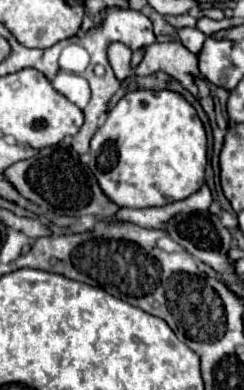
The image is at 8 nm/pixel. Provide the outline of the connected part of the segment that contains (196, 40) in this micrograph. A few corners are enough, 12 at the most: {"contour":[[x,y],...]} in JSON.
{"contour":[[191,27],[177,29],[179,41],[195,55],[203,49],[205,35]]}

